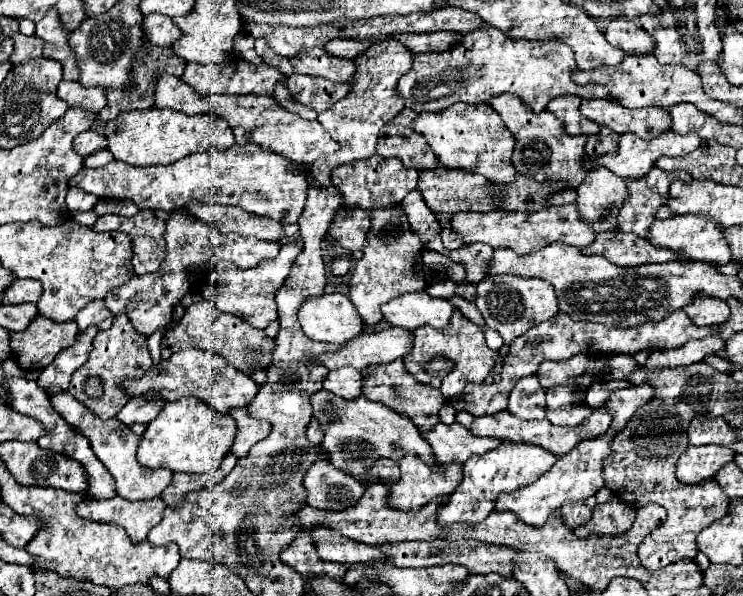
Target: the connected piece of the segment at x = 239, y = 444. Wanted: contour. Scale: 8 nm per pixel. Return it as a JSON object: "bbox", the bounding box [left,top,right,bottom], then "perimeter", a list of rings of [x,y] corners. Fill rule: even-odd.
{"bbox":[228,407,272,457],"perimeter":[[[238,407],[238,409],[232,409],[228,411],[236,423],[238,423],[238,433],[236,433],[236,441],[232,445],[232,453],[236,457],[242,457],[242,455],[248,455],[250,447],[262,439],[266,439],[270,435],[270,429],[272,425],[268,421],[258,421],[258,419],[252,419],[246,411],[246,407]]]}

